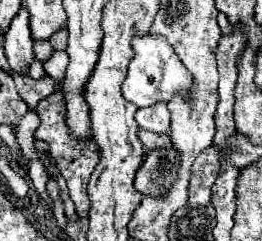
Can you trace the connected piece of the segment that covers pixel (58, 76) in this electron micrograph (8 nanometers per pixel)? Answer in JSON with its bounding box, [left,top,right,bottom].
[45,51,69,91]

